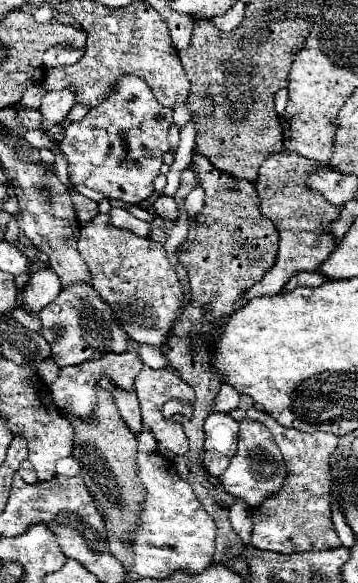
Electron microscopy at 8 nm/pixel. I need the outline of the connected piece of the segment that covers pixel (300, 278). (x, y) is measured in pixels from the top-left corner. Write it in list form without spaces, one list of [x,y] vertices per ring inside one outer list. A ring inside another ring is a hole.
[[[319,269],[317,271],[299,271],[287,281],[285,291],[293,291],[297,285],[315,285],[317,287],[317,285],[321,285],[325,281],[327,281],[327,277]]]

